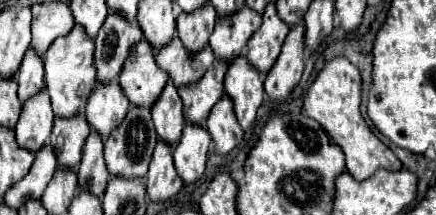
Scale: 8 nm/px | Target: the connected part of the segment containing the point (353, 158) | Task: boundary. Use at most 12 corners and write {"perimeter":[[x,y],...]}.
{"perimeter":[[329,61],[303,111],[345,153],[347,171],[369,179],[403,163],[361,115],[361,73]]}

